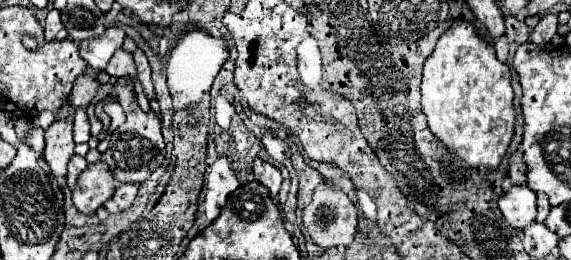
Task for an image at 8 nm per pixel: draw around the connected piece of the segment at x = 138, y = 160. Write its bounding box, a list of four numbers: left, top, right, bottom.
[103,79,165,185]

